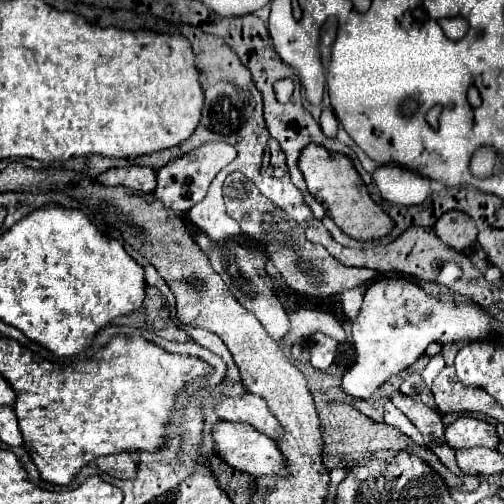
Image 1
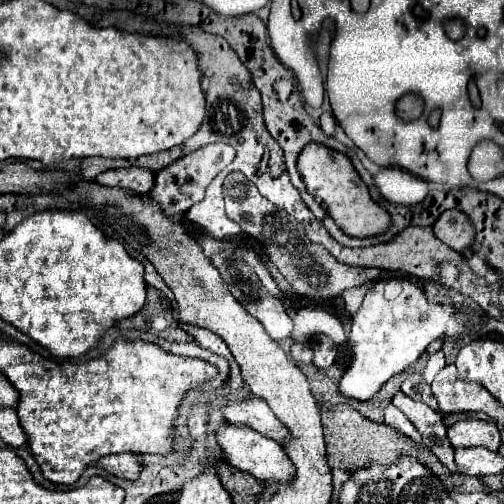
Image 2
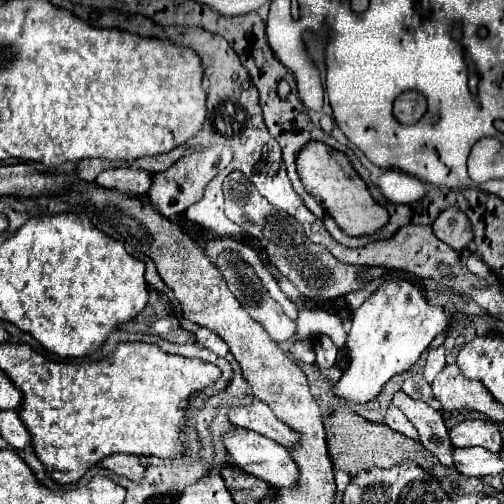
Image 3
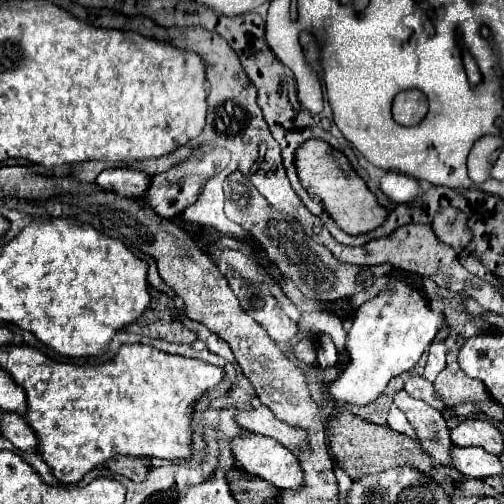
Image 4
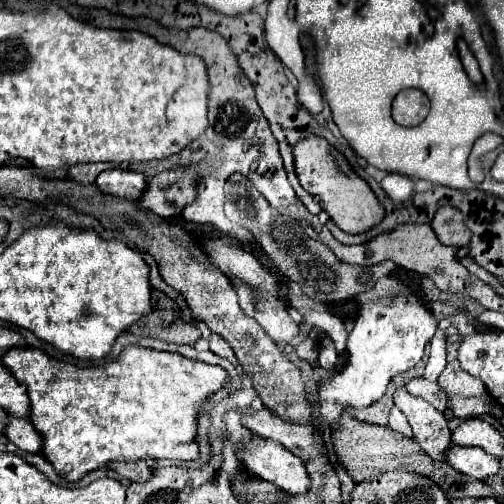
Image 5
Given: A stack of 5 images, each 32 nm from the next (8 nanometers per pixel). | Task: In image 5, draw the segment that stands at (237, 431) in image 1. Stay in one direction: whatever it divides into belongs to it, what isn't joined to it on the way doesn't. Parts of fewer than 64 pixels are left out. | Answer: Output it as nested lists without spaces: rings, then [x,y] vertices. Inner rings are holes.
[[[254,436],[238,450],[238,456],[250,474],[276,484],[288,494],[302,494],[310,488],[306,464],[274,440]]]

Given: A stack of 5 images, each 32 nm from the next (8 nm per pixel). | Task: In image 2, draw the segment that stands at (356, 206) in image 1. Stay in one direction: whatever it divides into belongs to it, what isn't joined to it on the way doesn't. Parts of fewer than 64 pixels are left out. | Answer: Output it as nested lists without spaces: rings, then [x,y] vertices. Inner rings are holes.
[[[312,142],[298,156],[298,172],[306,184],[306,190],[322,202],[326,212],[348,236],[354,238],[376,236],[390,226],[388,212],[370,198],[364,180],[358,176],[346,154],[336,152],[324,144]]]

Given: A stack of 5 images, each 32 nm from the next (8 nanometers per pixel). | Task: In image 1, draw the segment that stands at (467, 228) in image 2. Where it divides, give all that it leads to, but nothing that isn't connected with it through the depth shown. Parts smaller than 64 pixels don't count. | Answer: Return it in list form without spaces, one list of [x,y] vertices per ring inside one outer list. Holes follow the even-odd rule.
[[[450,210],[450,212],[442,214],[440,220],[434,224],[434,232],[444,244],[462,252],[464,248],[468,248],[476,242],[478,230],[468,214],[460,212],[460,210]]]

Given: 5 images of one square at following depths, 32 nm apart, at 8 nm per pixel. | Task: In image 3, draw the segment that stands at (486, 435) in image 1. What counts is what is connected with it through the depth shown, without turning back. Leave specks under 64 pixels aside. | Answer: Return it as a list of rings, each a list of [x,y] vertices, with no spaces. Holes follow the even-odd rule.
[[[464,420],[450,430],[454,446],[482,446],[498,454],[502,450],[502,436],[496,424],[488,420]]]

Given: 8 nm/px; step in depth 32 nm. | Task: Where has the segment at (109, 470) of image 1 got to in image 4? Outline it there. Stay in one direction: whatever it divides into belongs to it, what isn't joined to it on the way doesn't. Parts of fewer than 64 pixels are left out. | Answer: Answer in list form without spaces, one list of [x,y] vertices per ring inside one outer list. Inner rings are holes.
[[[118,456],[114,460],[108,460],[106,462],[106,468],[110,468],[112,472],[132,480],[132,482],[140,482],[140,480],[146,480],[146,474],[148,474],[148,468],[150,464],[146,464],[144,458],[128,458],[128,456]]]

